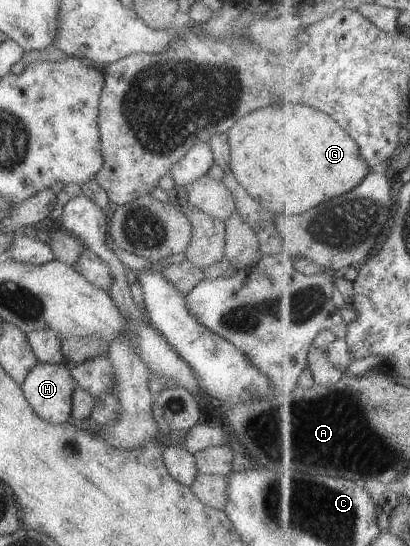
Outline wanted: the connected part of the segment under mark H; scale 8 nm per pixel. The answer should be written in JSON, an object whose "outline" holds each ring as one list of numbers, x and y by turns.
{"outline":[[37,362,25,376,21,391,33,413,47,423,67,422,72,410,71,394,76,383,66,362]]}

